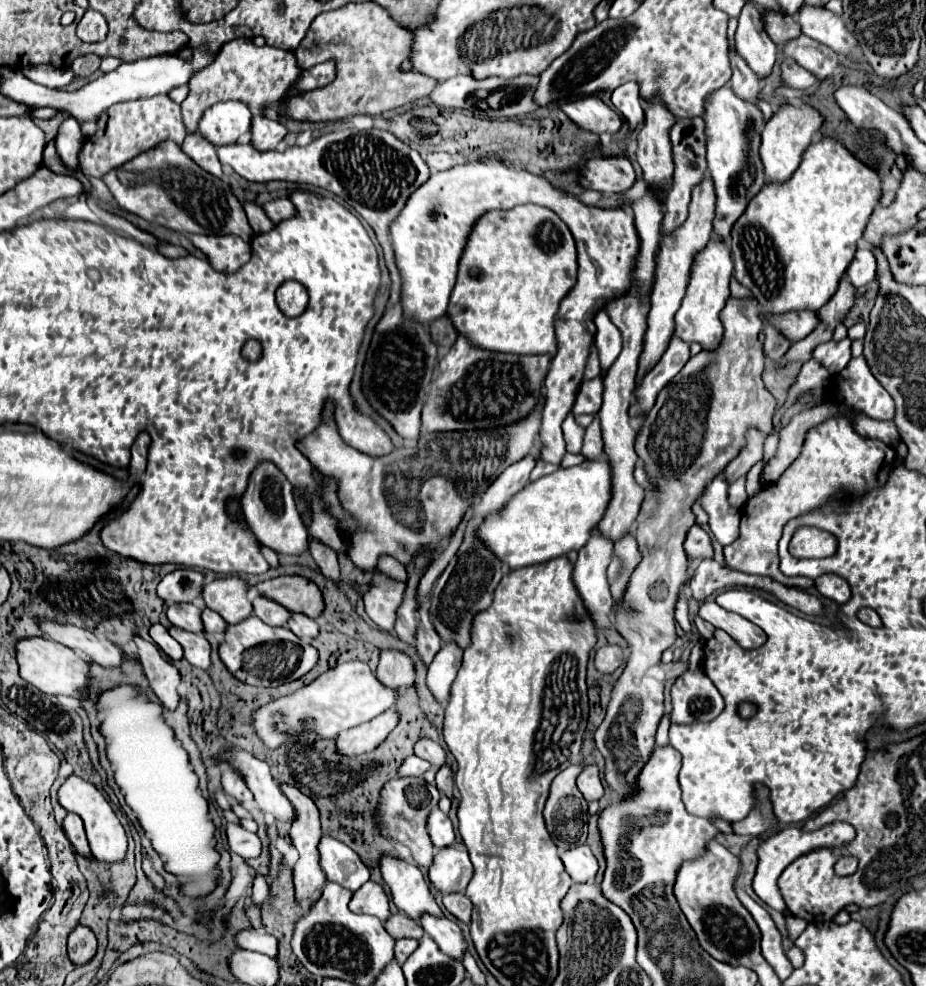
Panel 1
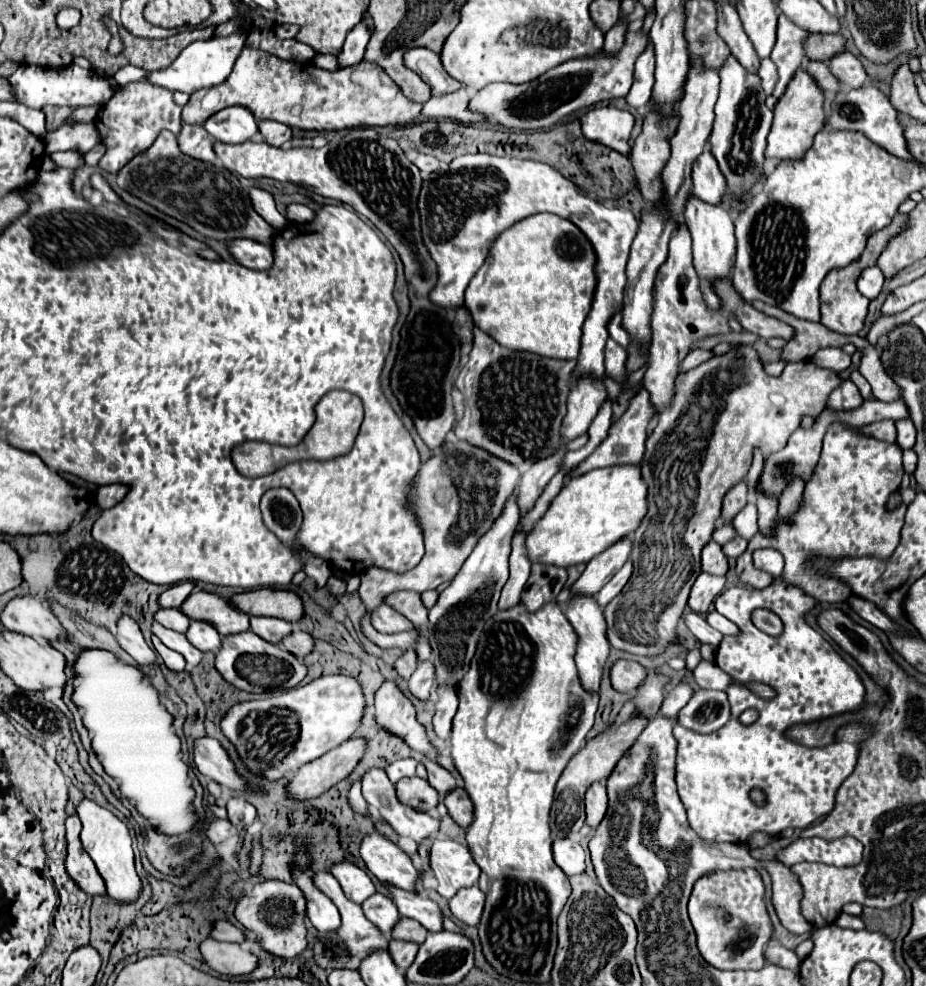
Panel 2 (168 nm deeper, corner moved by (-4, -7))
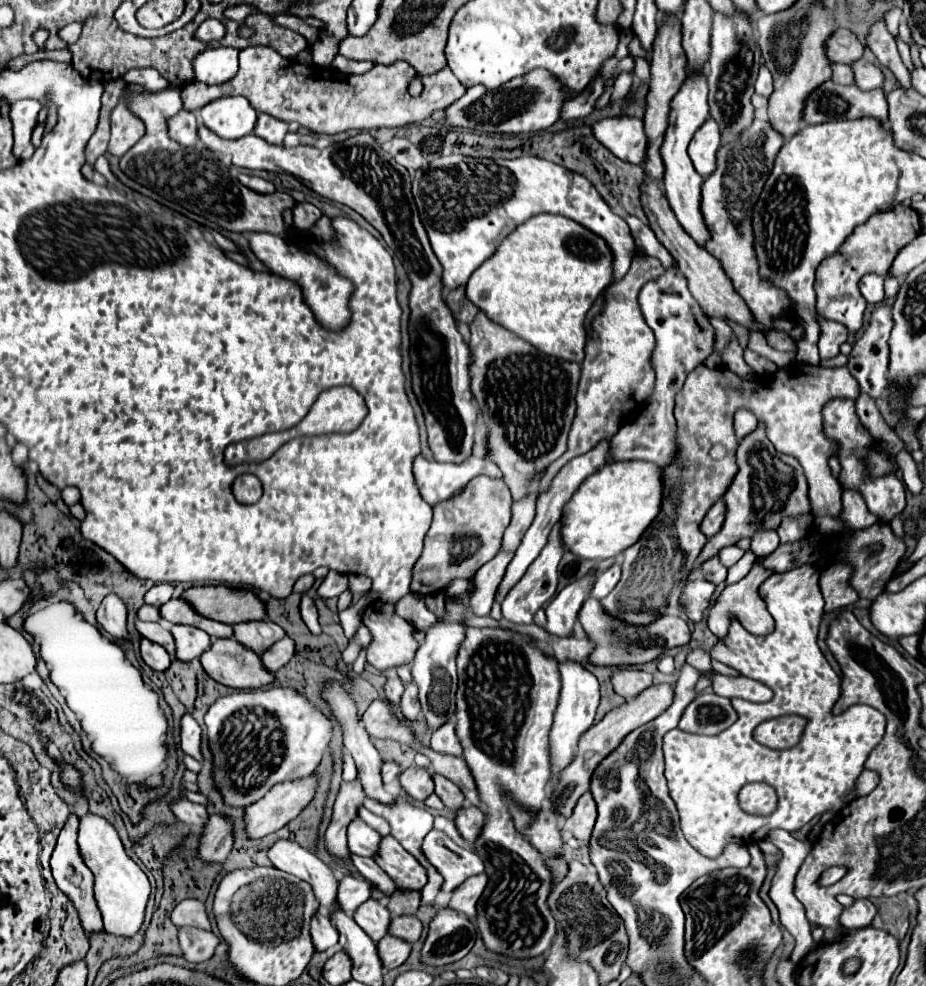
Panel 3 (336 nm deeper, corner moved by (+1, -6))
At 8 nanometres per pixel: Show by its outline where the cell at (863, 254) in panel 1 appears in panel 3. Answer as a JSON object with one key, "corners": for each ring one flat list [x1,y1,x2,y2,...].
{"corners":[[866,274,862,276,860,280,860,292,862,296,872,302,872,304,878,304,884,300,884,276,878,276,878,274]]}

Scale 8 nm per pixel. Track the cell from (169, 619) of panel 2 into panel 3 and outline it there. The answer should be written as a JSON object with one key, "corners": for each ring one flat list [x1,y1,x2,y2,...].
{"corners":[[144,604,144,606,138,610,138,618,140,618,140,620,148,620,148,622,160,622,160,620,162,620,158,608,148,606,148,604]]}

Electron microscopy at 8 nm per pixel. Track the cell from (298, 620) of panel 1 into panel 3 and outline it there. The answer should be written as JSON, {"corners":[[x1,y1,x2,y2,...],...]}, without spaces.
{"corners":[[284,636,282,640,278,640,274,646,270,646,262,654,262,660,264,660,266,668,270,668,270,672,278,672,292,658,294,658,294,640,290,640,288,636]]}

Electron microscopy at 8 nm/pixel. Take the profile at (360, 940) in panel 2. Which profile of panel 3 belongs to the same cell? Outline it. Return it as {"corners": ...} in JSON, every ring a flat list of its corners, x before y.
{"corners":[[280,840,270,848,268,858,278,870,294,874,312,886,312,892,320,902,320,912,326,910,328,914,330,912,334,914,342,910,336,898,338,880,332,874,332,870,316,854,304,850,296,842]]}

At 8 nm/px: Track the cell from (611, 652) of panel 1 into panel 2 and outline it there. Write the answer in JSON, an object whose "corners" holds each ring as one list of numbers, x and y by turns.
{"corners":[[617,661,611,667,613,689,617,689,621,693,635,693,639,689,639,685,643,685,645,677,647,677,645,667,641,667,635,661]]}

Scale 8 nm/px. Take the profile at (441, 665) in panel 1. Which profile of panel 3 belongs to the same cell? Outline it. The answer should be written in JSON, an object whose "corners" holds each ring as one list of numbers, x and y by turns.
{"corners":[[446,722,446,724,438,726,438,728,434,728,430,748,434,748,436,752,462,756,462,750,460,750,458,738,456,738,456,734,454,734,454,724,452,724,452,722]]}

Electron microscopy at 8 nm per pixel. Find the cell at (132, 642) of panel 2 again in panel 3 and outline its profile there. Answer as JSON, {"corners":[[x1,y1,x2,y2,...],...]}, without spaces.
{"corners":[[106,596,98,608,98,624,112,638,128,638,126,630,126,606,118,596]]}

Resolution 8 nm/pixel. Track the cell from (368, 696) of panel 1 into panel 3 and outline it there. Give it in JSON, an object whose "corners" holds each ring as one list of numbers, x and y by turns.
{"corners":[[294,688,236,690,234,694,218,698,210,706,204,720,210,738,210,750,214,754,214,780,220,794,224,796,224,802,232,806,250,806,260,800,274,784,312,774,320,764,334,730,332,716,318,710,310,698]]}

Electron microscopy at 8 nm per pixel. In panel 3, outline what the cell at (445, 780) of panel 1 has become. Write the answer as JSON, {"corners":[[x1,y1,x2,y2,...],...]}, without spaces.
{"corners":[[468,806,468,808,460,808,456,812,454,824,460,832,460,836,468,842,474,842,478,838,478,832,484,824,484,812,478,806]]}

